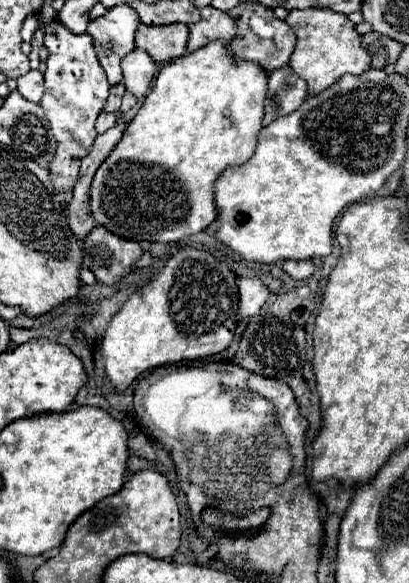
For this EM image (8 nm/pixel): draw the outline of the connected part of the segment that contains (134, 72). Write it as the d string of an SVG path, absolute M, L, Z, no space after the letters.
M133 49L123 61L123 85L129 93L133 93L137 99L145 97L151 89L151 83L157 73L157 63L141 49Z

